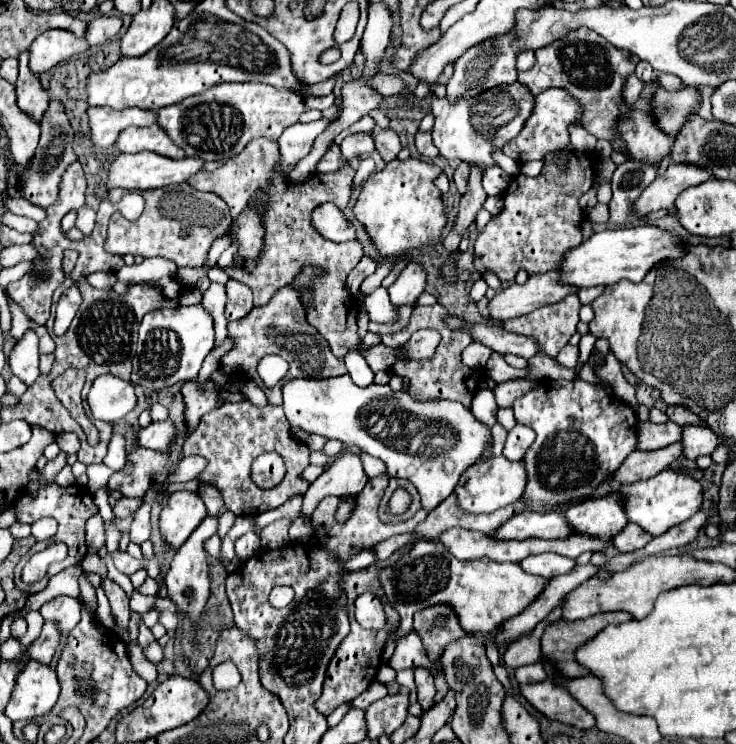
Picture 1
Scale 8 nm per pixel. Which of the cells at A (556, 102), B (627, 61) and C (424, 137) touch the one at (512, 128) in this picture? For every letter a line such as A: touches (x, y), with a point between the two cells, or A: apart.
A: touches (525, 125)
B: touches (527, 87)
C: touches (433, 142)

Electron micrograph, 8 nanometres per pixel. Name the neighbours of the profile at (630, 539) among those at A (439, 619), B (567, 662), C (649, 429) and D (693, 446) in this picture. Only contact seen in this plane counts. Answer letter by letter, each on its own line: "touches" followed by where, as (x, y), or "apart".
A: apart
B: apart
C: apart
D: apart

